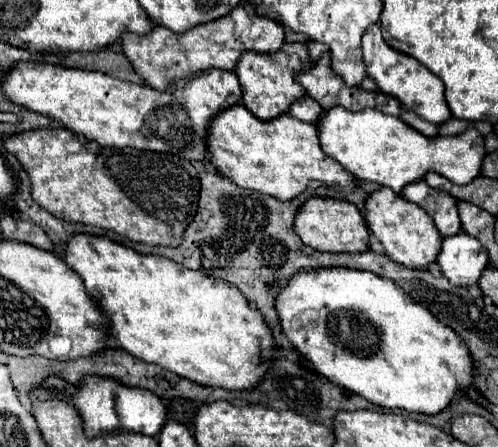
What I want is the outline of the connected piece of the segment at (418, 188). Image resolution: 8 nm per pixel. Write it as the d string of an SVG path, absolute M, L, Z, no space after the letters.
M424 180L412 182L402 190L402 196L424 208L442 236L452 236L462 230L458 216L458 200L446 192L430 188Z

